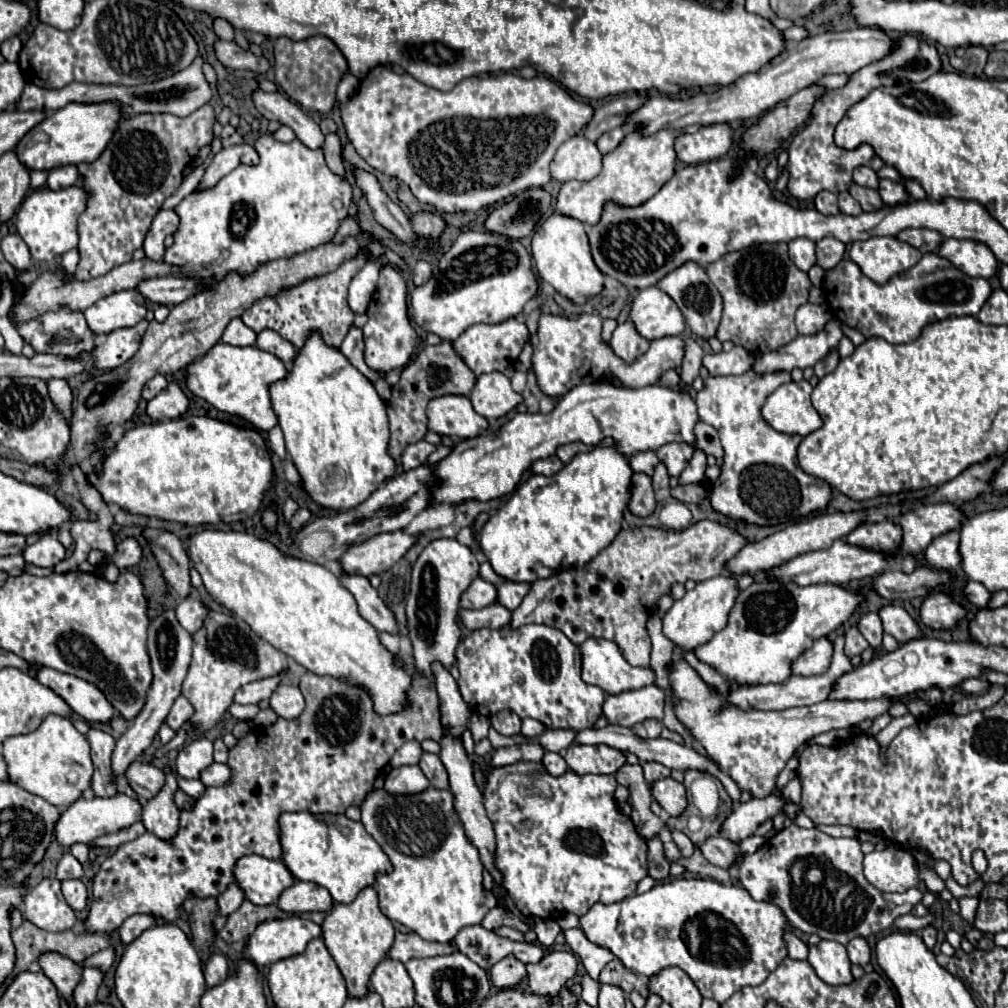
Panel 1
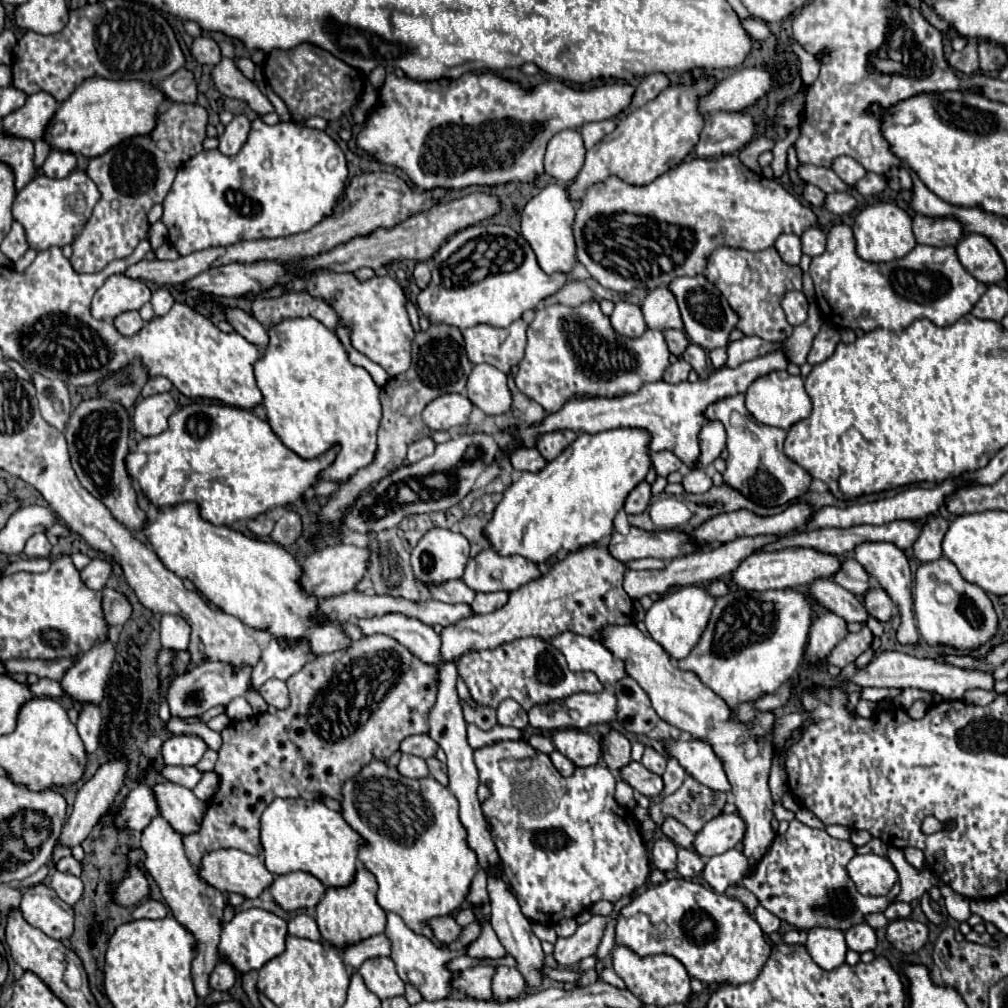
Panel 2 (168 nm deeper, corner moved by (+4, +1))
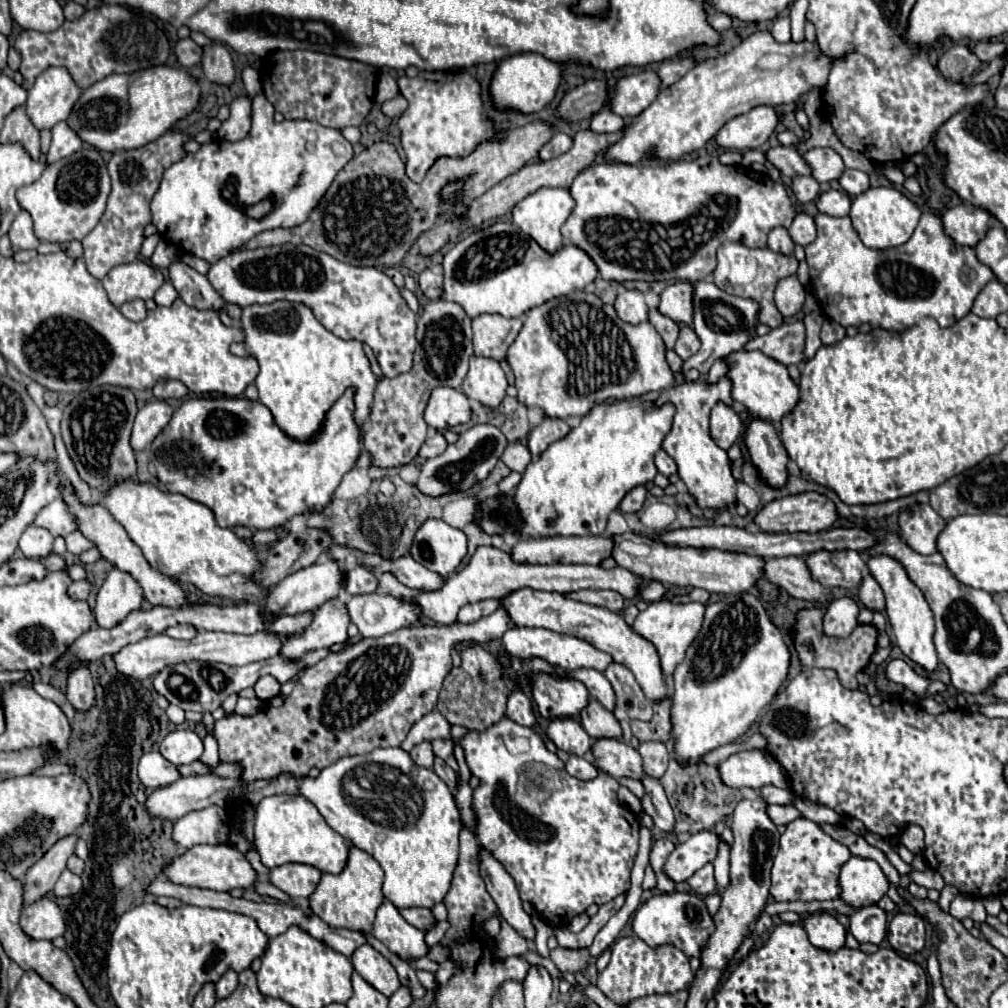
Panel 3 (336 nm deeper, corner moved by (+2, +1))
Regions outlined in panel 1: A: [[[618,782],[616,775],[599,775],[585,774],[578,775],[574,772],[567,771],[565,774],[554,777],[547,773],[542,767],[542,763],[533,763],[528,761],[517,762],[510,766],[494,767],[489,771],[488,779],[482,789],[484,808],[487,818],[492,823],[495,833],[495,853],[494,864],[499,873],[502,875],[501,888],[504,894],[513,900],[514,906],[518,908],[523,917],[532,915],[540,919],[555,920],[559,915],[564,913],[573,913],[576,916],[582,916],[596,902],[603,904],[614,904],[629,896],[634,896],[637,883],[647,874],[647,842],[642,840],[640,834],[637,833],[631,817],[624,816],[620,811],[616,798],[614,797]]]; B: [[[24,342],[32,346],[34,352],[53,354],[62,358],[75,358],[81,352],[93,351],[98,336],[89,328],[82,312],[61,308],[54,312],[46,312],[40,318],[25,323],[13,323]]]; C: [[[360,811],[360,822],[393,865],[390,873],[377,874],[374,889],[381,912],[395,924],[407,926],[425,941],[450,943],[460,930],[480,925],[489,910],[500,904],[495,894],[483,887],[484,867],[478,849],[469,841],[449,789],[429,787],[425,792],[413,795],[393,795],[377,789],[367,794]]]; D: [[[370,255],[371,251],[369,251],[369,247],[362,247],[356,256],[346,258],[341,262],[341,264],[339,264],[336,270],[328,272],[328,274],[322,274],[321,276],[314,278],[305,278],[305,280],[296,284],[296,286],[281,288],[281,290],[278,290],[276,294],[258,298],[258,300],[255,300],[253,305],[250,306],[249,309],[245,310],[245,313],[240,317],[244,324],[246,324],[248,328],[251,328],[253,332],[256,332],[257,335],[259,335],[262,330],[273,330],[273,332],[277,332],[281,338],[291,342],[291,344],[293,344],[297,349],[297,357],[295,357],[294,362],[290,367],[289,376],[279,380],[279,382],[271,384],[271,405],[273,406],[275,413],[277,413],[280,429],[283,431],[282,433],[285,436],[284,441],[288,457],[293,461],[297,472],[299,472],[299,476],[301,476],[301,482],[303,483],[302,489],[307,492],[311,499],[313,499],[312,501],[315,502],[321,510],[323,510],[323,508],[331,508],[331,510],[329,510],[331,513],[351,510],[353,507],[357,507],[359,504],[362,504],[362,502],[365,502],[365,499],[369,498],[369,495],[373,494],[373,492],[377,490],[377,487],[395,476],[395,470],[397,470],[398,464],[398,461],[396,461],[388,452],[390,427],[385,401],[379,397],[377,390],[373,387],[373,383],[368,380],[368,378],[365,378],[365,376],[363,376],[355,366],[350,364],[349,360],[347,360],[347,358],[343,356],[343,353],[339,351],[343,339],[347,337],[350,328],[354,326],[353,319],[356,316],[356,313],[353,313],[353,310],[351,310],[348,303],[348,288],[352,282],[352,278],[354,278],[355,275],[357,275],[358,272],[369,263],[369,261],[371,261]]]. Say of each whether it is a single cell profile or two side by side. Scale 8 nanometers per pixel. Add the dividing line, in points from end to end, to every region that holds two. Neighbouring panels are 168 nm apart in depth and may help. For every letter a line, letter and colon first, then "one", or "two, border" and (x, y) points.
A: one
B: one
C: one
D: two, border (297, 349), (314, 332), (327, 345), (338, 349)

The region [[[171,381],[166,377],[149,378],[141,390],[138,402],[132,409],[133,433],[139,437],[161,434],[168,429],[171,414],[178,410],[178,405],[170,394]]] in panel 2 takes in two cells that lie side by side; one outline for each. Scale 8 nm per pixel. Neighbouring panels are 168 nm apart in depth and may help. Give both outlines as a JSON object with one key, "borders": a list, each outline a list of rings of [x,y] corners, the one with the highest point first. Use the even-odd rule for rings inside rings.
{"borders":[[[[166,377],[149,378],[143,386],[140,396],[141,398],[150,397],[158,393],[169,392],[172,387],[171,381]]],[[[170,392],[158,393],[150,397],[141,398],[132,409],[132,427],[133,433],[141,433],[139,437],[150,437],[153,435],[161,434],[168,429],[168,420],[171,414],[178,410],[178,405],[171,396]]]]}

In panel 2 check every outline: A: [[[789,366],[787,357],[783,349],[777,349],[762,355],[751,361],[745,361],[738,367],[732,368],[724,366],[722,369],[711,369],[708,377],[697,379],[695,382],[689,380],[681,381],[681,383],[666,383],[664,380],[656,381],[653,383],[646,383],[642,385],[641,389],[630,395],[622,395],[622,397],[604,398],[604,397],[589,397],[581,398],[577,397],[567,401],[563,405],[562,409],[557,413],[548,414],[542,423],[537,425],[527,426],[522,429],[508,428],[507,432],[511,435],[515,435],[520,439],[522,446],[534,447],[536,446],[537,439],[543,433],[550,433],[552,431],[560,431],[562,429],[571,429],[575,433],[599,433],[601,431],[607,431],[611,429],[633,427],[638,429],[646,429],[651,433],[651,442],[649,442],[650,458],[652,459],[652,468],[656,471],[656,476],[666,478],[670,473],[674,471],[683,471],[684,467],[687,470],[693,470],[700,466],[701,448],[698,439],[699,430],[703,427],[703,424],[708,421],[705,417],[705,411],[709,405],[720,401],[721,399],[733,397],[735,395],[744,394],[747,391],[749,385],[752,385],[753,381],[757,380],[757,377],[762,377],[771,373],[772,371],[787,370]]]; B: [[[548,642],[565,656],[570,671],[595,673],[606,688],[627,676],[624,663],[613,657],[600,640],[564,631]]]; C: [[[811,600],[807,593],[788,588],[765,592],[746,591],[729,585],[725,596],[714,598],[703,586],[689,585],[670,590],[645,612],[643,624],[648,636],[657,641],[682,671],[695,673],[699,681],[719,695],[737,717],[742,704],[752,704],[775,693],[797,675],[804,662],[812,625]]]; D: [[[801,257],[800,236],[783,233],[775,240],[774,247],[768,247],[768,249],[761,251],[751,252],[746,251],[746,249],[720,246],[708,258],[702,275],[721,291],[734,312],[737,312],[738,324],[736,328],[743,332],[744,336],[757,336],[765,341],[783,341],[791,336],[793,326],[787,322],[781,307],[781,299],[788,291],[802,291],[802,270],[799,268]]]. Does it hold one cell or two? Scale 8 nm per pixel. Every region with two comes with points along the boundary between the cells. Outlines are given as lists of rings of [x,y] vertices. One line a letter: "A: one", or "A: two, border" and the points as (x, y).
A: two, border (650, 452), (669, 450), (684, 466)
B: one
C: two, border (716, 598), (700, 637), (689, 652), (676, 662)
D: two, border (774, 247), (785, 262), (798, 266)

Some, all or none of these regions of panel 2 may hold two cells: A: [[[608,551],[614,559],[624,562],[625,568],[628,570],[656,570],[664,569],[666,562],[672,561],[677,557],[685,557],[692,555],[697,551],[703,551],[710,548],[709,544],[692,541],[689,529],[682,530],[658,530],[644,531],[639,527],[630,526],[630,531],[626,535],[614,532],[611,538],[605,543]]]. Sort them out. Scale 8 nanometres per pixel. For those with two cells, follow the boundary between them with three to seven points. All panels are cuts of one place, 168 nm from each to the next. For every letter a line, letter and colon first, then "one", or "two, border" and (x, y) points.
A: two, border (624, 562), (645, 556), (660, 558), (665, 562)

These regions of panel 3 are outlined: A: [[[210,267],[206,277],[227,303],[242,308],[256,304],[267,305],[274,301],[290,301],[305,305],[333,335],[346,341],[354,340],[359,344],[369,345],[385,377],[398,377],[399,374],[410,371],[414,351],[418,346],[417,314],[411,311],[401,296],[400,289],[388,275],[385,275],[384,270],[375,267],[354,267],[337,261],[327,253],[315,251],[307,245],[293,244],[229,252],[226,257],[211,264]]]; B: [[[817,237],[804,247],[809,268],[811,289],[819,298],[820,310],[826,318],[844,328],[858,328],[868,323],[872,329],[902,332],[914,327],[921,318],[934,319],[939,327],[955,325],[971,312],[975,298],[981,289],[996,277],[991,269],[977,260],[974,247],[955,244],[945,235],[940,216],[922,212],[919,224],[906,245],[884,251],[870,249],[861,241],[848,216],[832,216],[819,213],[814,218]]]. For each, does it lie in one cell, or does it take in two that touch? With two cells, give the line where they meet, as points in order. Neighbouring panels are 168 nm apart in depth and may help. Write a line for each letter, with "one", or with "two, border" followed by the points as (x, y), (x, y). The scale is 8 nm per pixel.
A: one
B: one

